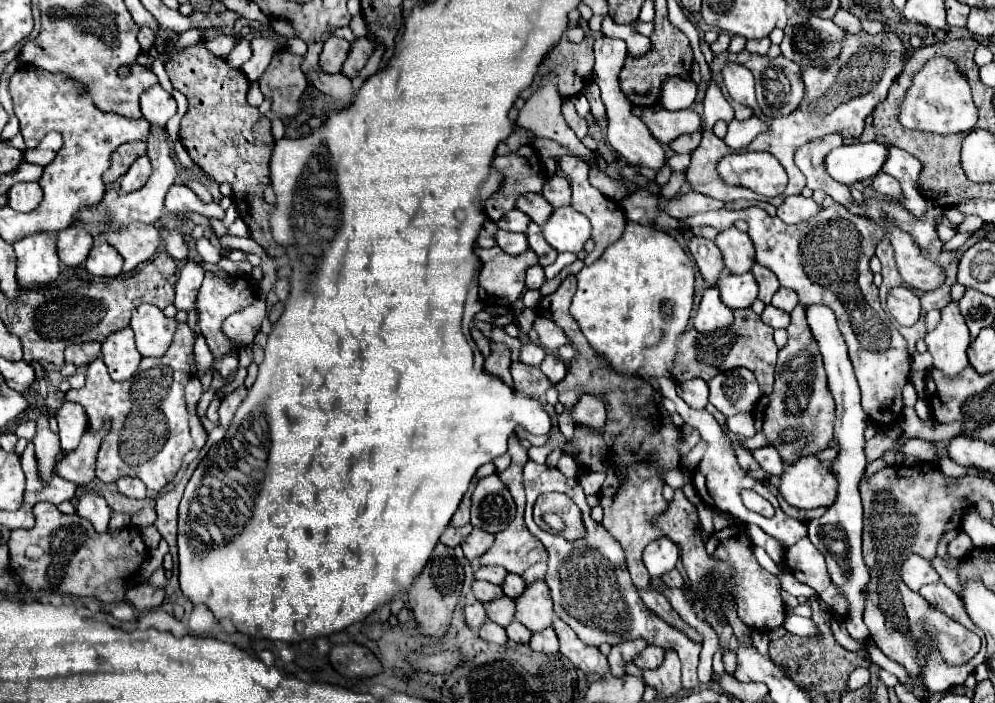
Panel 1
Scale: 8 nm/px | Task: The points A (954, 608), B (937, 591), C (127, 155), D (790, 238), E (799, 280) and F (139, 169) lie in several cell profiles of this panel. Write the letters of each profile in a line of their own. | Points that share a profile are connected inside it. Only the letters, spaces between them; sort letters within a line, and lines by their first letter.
A B
C
D E
F

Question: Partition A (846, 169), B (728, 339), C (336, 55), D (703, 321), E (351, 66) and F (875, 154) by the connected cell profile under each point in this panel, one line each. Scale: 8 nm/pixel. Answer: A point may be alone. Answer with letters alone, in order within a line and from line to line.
A F
B
C
D
E

